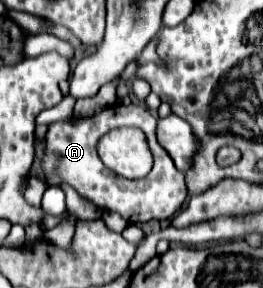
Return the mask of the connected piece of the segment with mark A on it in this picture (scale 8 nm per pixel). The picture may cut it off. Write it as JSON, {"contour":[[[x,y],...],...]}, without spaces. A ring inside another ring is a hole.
{"contour":[[[110,105],[102,109],[98,115],[88,119],[72,119],[72,121],[58,121],[50,125],[50,131],[46,133],[46,151],[44,157],[50,157],[44,163],[44,173],[58,173],[52,175],[52,183],[60,185],[62,181],[72,185],[80,197],[92,201],[102,211],[116,211],[120,213],[128,223],[146,223],[146,221],[164,221],[172,219],[174,213],[182,207],[186,201],[186,183],[184,173],[172,165],[172,159],[168,153],[158,145],[154,131],[156,131],[156,117],[144,107],[144,105]],[[116,127],[138,127],[144,131],[148,145],[152,147],[154,155],[154,167],[152,171],[142,179],[126,179],[116,175],[114,171],[106,169],[106,165],[100,161],[96,145],[102,135]]]}

